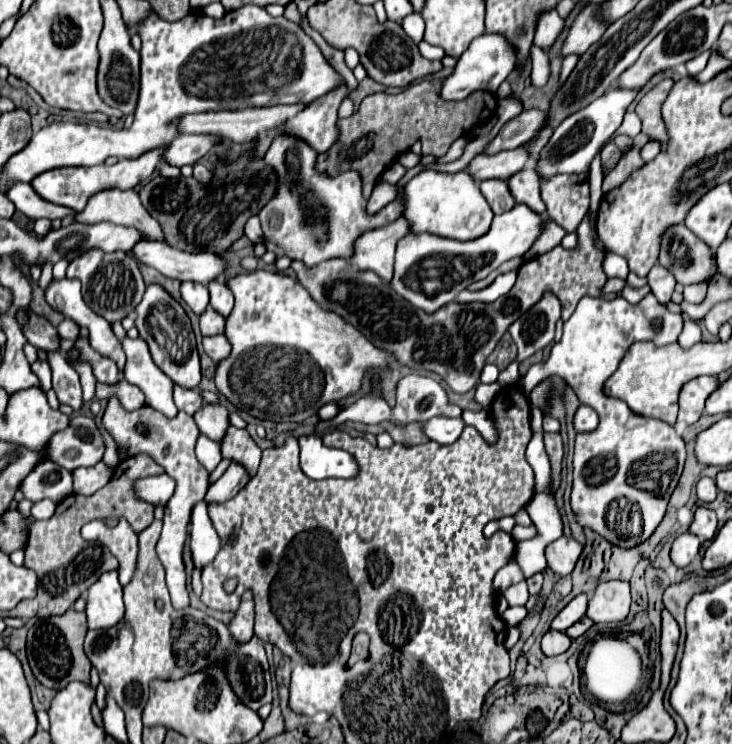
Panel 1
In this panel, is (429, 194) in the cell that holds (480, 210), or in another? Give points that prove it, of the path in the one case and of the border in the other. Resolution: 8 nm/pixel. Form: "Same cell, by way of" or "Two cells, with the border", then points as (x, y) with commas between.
Same cell, by way of (454, 197)

